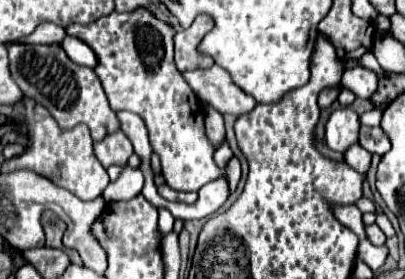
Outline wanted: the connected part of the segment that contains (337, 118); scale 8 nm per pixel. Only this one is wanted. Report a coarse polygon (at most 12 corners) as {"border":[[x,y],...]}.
{"border":[[331,112],[325,124],[325,142],[345,152],[359,138],[357,112]]}

